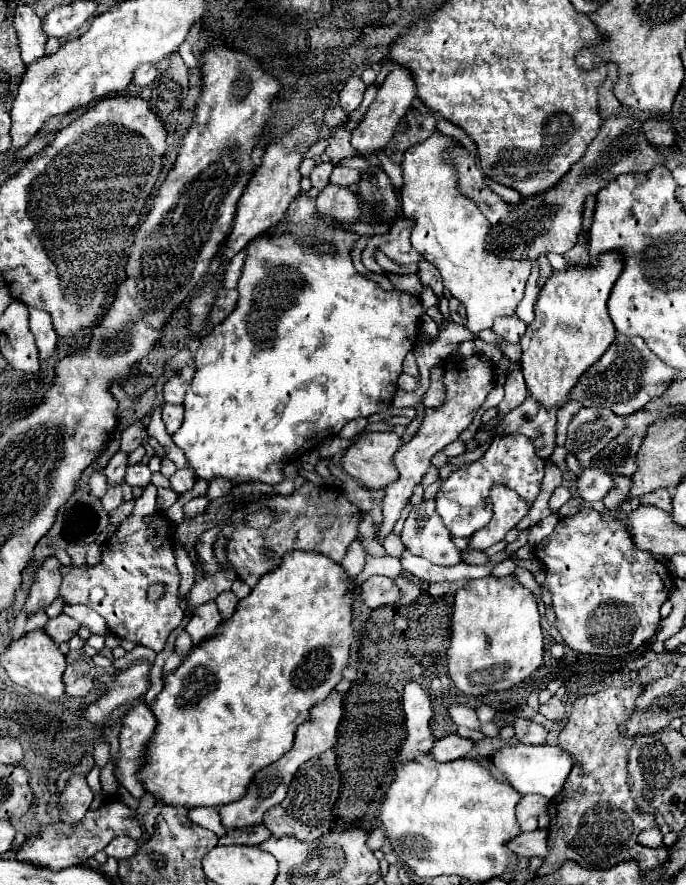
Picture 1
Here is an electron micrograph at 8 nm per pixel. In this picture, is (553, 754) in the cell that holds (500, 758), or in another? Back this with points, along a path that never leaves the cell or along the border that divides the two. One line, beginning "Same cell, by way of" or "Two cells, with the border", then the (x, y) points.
Same cell, by way of (546, 761)

